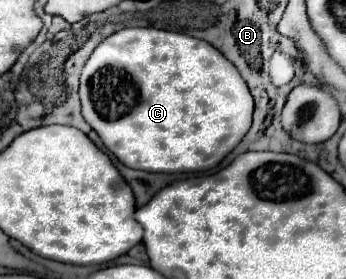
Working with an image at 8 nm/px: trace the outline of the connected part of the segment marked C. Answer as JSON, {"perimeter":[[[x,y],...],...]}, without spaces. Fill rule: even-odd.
{"perimeter":[[[124,28],[100,42],[82,68],[78,96],[84,120],[98,132],[104,146],[124,166],[146,172],[216,168],[250,130],[254,110],[252,94],[240,72],[212,44],[158,28]]]}

